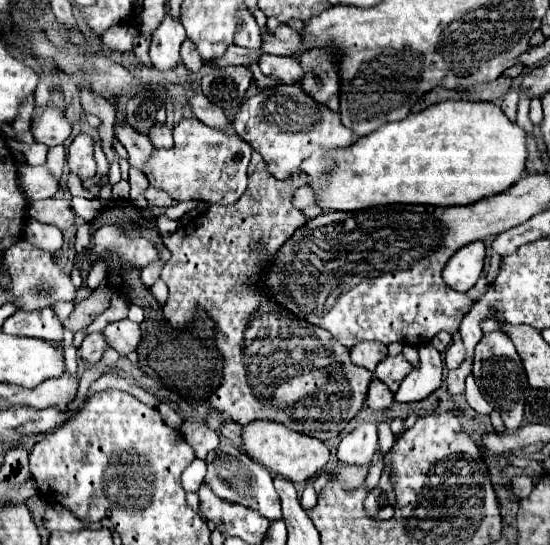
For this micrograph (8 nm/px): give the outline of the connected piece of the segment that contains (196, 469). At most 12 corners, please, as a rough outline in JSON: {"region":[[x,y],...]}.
{"region":[[195,460],[181,476],[186,492],[197,492],[205,480],[207,466]]}

